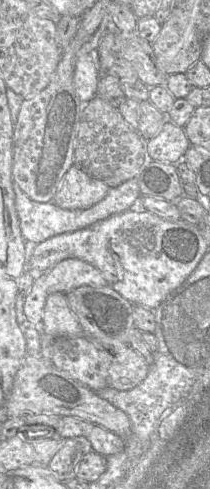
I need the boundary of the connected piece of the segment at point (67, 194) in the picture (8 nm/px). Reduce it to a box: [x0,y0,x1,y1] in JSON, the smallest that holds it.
[52,165,110,210]

